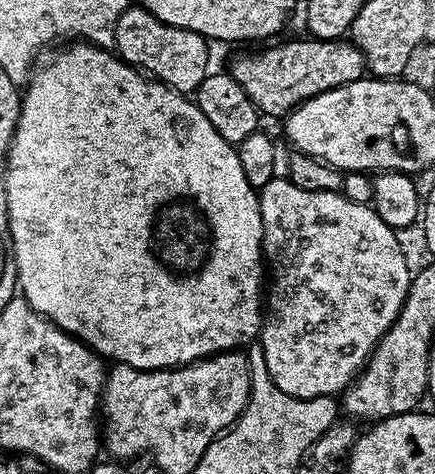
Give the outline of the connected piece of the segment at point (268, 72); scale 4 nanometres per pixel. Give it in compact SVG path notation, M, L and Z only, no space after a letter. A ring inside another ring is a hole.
M349 38L340 40L290 40L287 44L274 44L271 48L262 48L259 52L242 52L228 67L228 74L236 82L240 82L240 87L248 98L258 108L263 117L279 116L285 118L304 103L308 98L316 94L324 94L336 86L344 86L348 82L356 82L363 79L367 71L364 54L355 46L354 41Z

